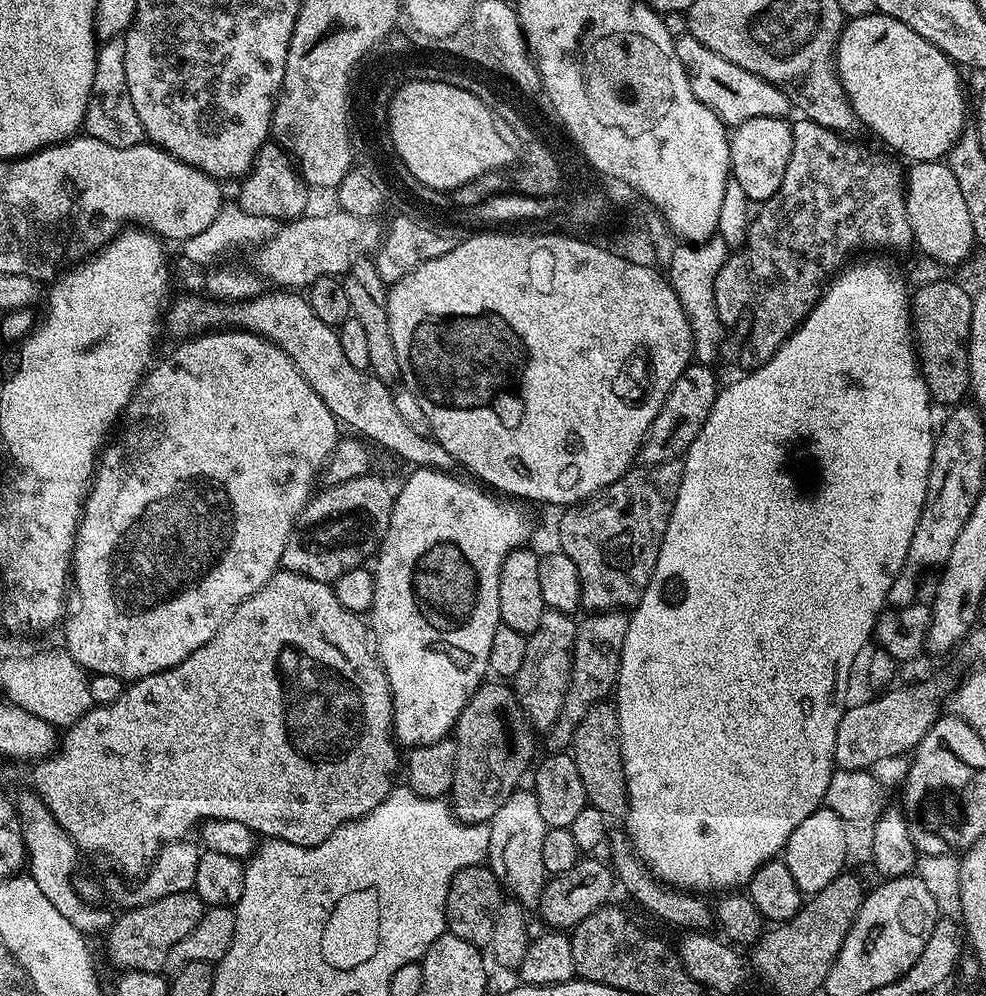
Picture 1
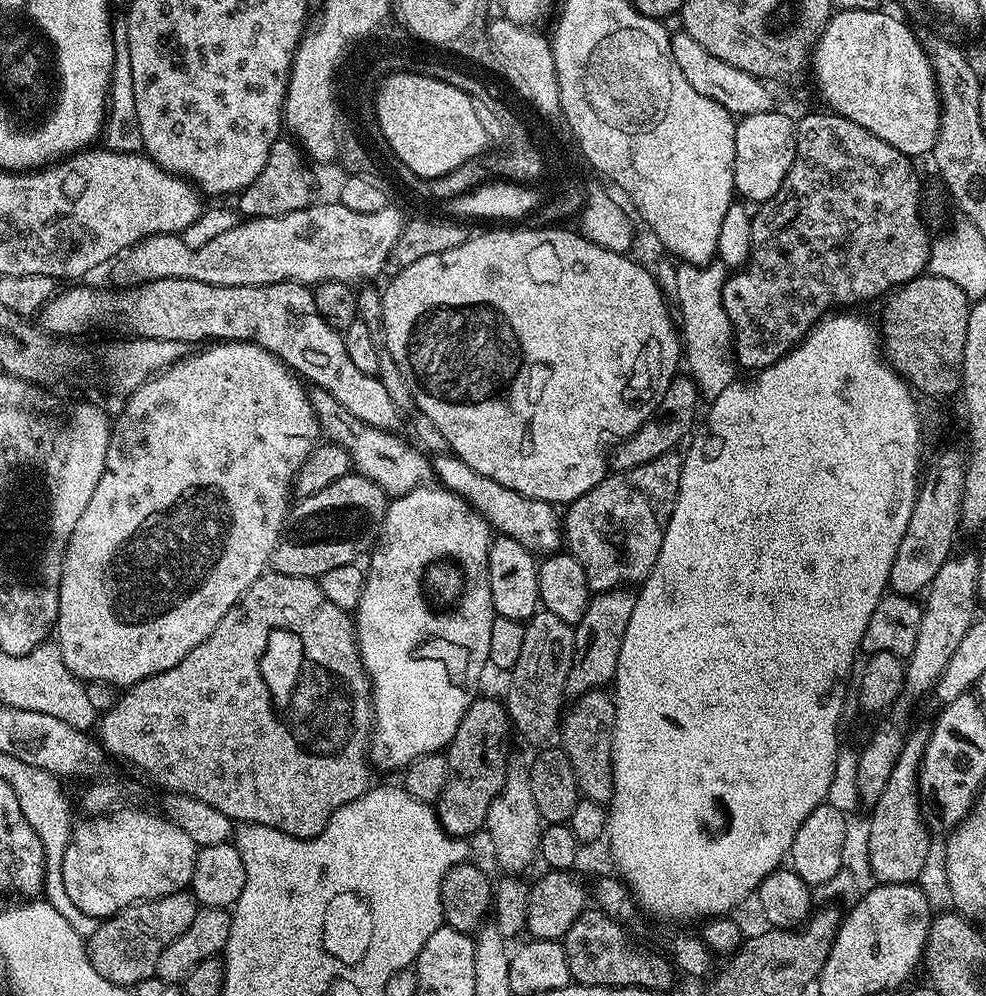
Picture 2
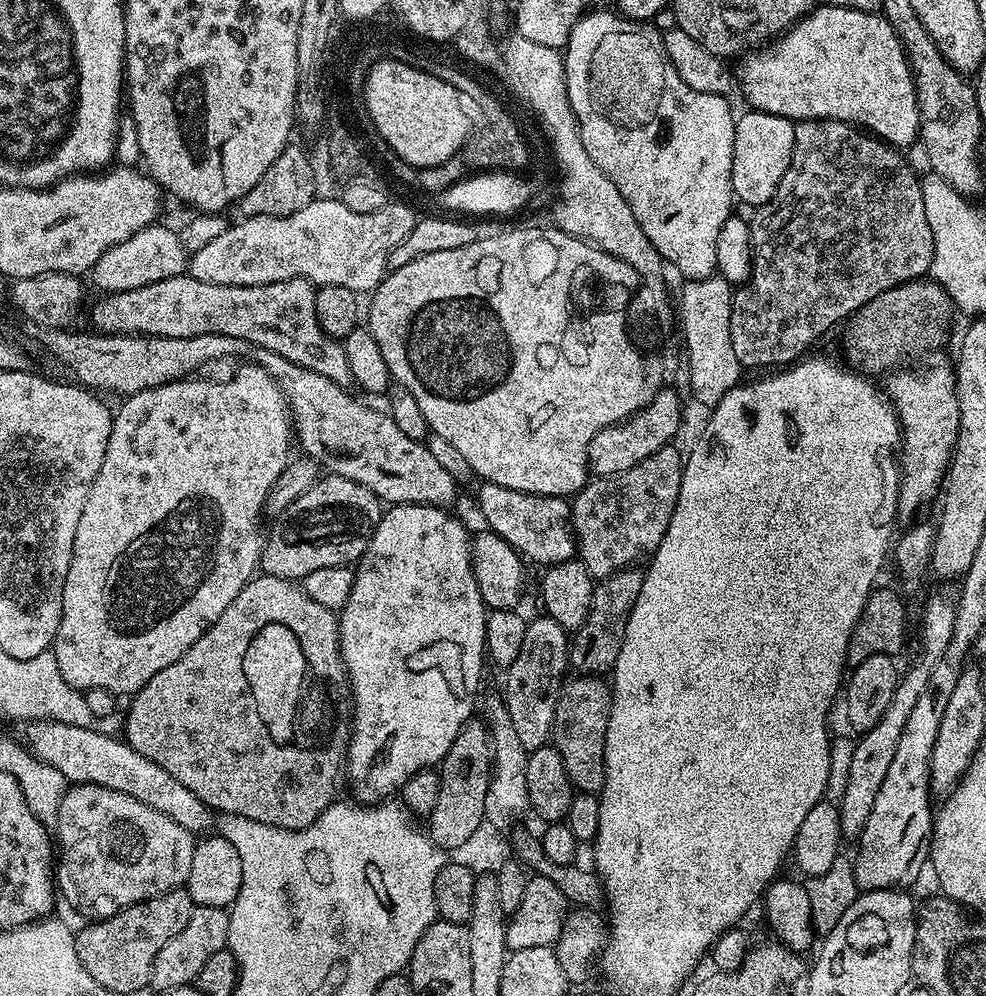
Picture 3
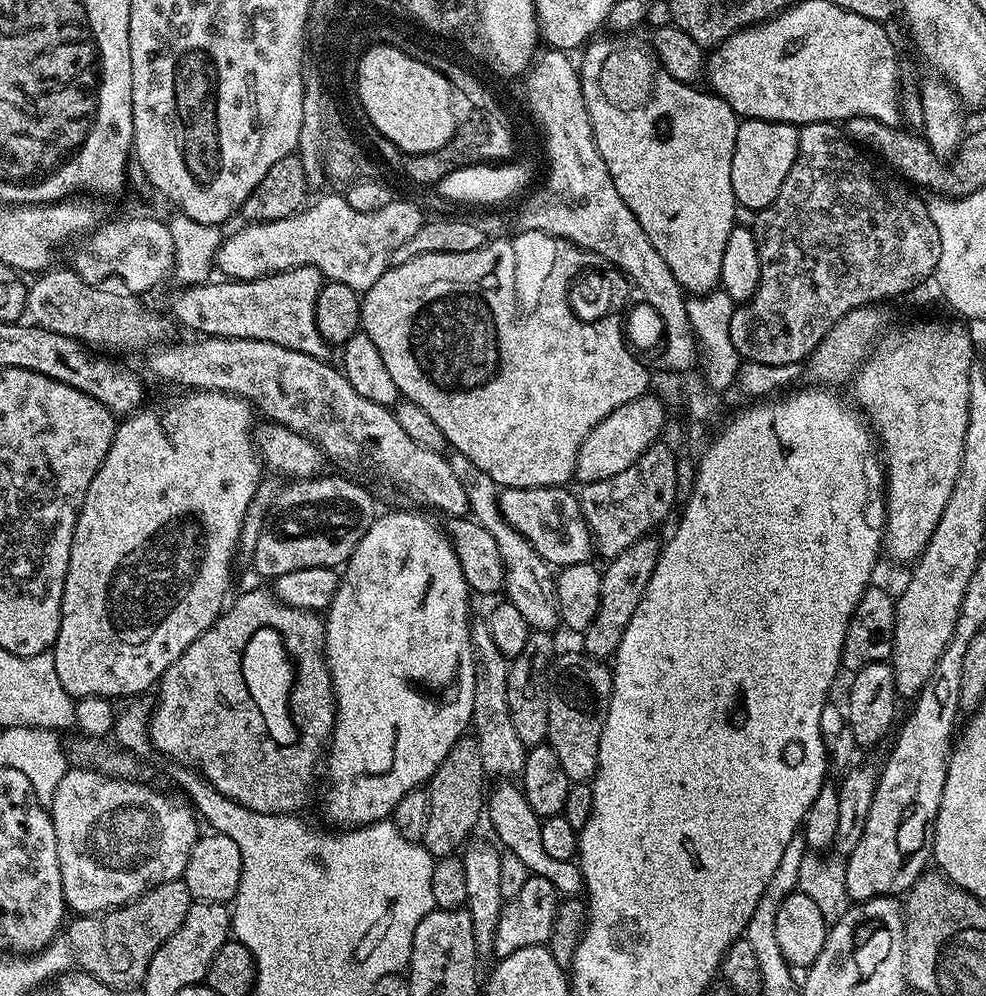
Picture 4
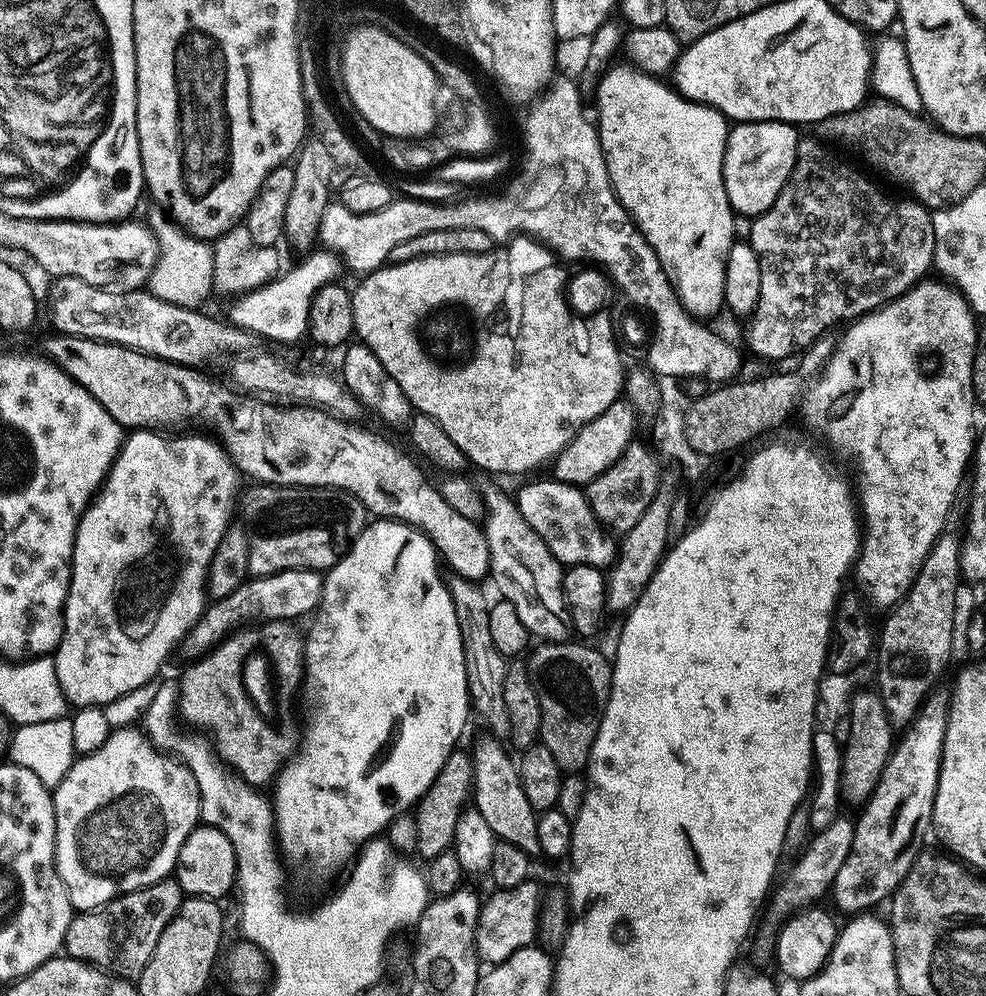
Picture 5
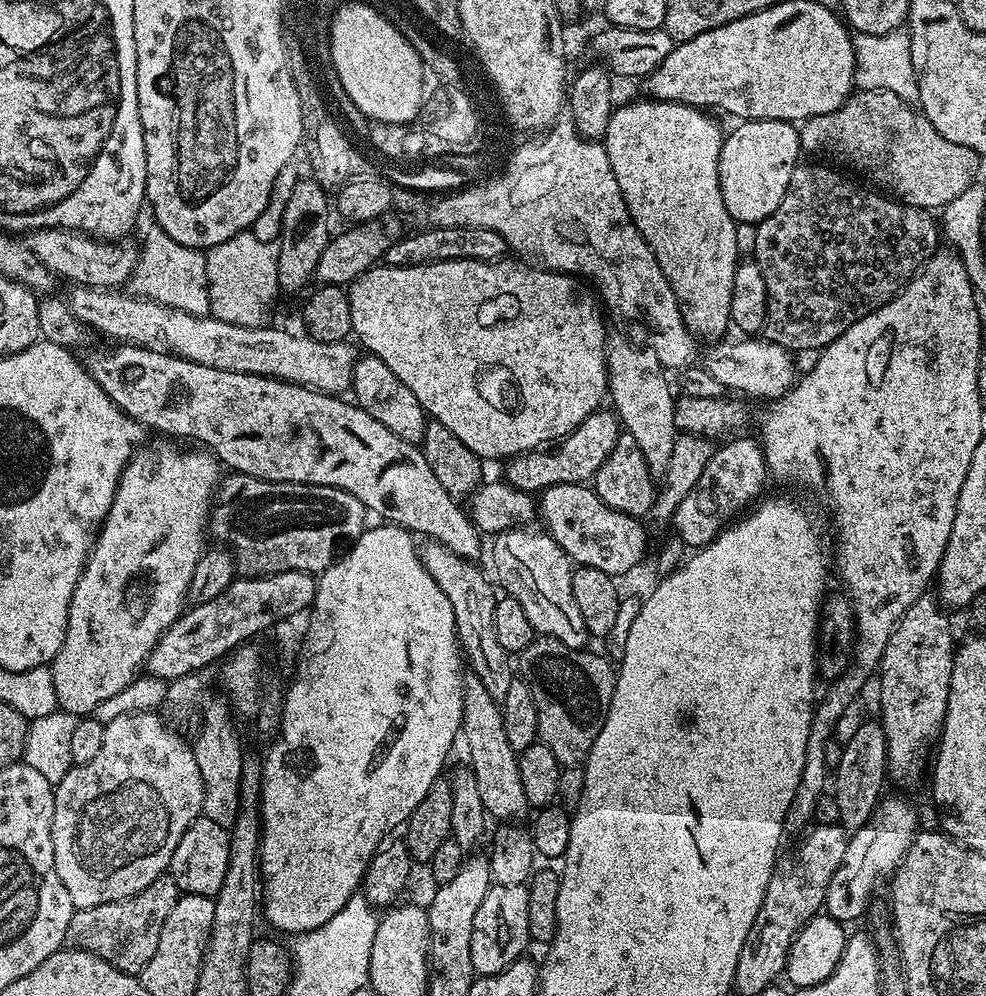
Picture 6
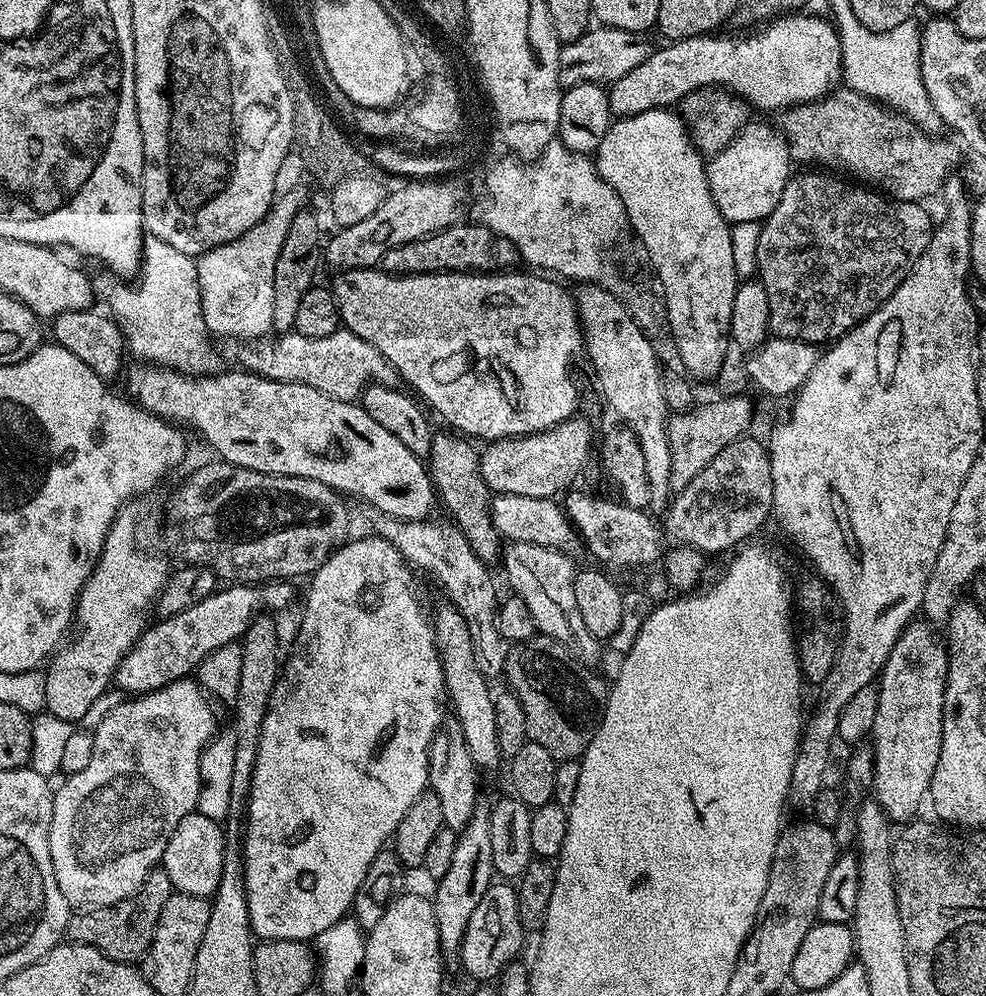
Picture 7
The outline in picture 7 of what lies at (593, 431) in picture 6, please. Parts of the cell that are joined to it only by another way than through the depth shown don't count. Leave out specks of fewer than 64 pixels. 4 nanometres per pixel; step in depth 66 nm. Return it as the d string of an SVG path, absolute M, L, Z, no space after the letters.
M573 418L557 428L547 428L529 436L511 436L505 440L493 440L483 445L479 453L480 474L484 484L496 494L522 494L522 498L542 498L550 500L567 493L580 476L580 471L588 464L588 455L593 455L592 428L581 418Z

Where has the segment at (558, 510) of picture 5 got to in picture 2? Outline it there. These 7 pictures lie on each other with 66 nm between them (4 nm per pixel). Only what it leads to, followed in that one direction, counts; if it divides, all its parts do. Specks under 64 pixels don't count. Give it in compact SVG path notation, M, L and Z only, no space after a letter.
M451 454L437 455L432 460L432 470L435 479L443 487L467 501L499 535L514 538L514 542L522 542L522 546L526 546L534 554L561 551L564 525L557 505L547 504L538 498L526 498L518 494L518 490L510 490L510 486L502 486L502 482L494 482L494 478L486 478L486 474L478 474L478 470L466 466L466 462Z

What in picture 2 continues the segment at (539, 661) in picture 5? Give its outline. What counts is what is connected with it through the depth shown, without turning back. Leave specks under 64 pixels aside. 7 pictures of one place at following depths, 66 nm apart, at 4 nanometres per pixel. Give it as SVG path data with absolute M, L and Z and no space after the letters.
M597 690L584 692L581 696L575 697L567 705L558 729L559 743L564 749L566 758L570 758L570 766L574 766L574 778L580 787L581 797L605 806L612 803L614 794L612 735L615 721L615 699L607 691Z

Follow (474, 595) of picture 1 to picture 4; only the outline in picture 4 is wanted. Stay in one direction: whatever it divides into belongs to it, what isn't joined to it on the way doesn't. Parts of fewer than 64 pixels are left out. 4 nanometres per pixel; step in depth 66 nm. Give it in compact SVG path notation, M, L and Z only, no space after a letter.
M388 512L377 515L372 521L370 530L366 530L366 534L362 538L362 542L358 542L358 546L354 550L354 554L349 558L348 563L343 565L340 572L340 585L334 594L334 602L330 602L330 606L326 609L326 615L323 617L324 622L324 659L328 662L328 673L332 679L332 688L336 691L336 724L332 728L332 738L326 749L326 768L328 764L328 816L334 823L340 824L336 826L359 826L361 824L377 824L380 820L389 819L393 815L398 802L410 794L411 791L419 789L421 786L427 785L432 779L434 770L438 770L438 766L442 766L442 758L446 758L446 754L450 754L450 750L457 742L469 731L472 723L472 711L474 710L474 674L476 673L476 659L472 653L472 639L470 638L470 630L472 629L472 620L468 616L468 596L470 597L470 589L466 578L462 574L462 566L458 562L458 554L454 550L451 539L447 535L440 533L440 528L428 516L423 516L420 512Z

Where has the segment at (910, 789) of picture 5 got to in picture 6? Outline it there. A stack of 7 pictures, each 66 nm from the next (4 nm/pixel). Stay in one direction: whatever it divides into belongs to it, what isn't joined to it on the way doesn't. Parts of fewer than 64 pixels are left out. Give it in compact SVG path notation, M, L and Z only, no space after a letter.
M885 795L873 810L868 824L849 835L842 866L834 870L830 886L826 886L823 911L841 922L858 919L867 910L880 880L887 881L891 877L917 835L915 806L904 796Z

